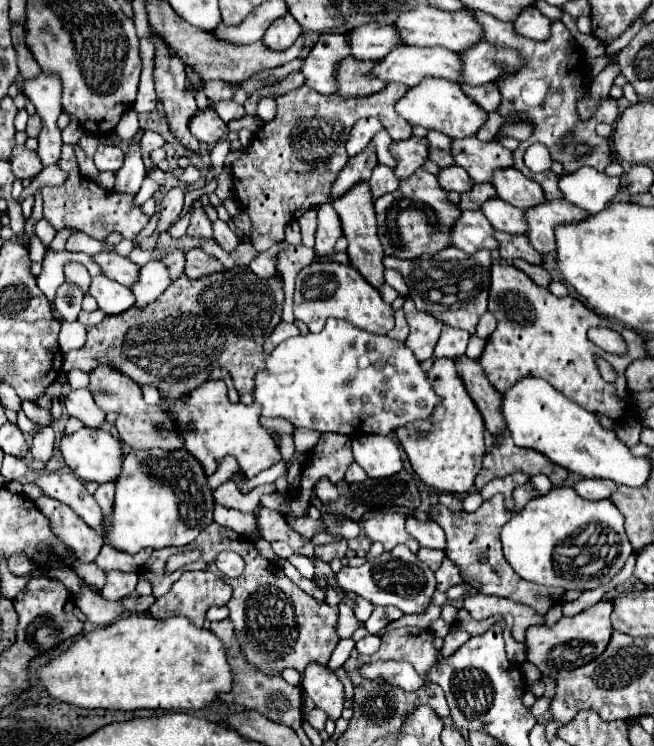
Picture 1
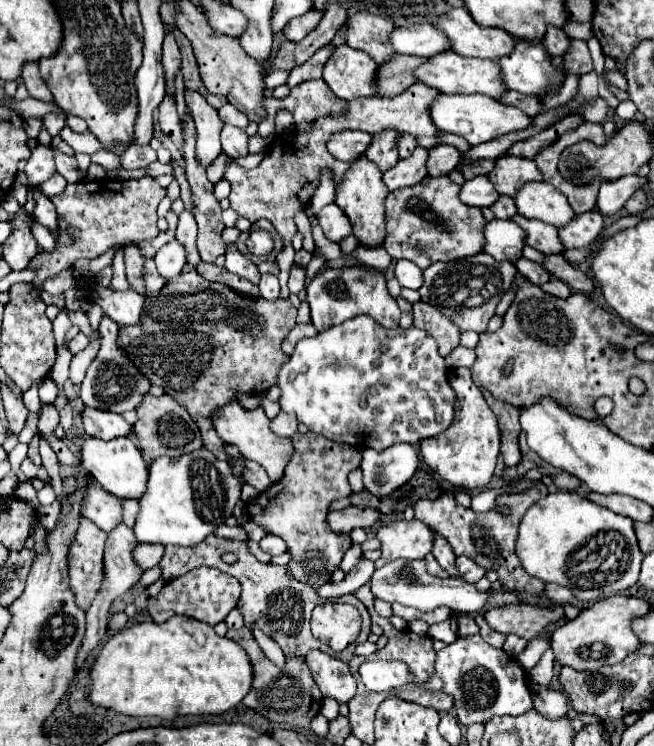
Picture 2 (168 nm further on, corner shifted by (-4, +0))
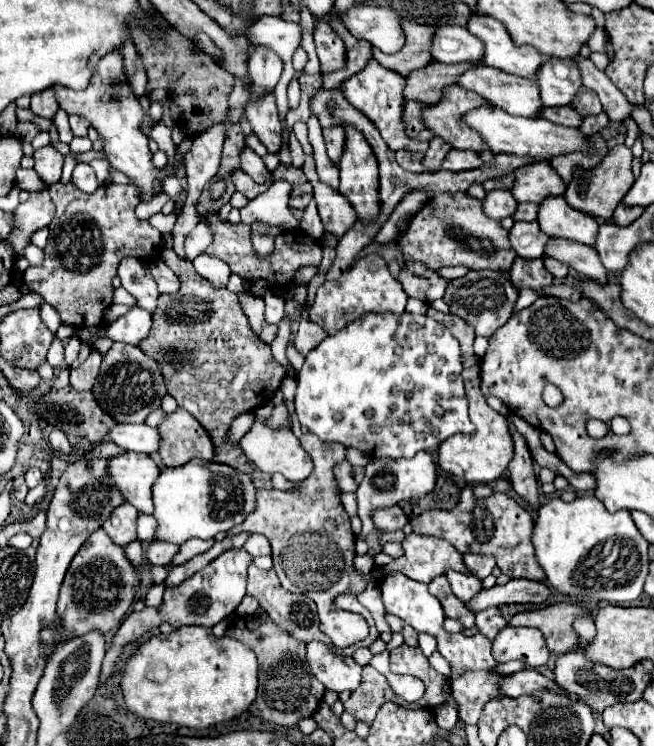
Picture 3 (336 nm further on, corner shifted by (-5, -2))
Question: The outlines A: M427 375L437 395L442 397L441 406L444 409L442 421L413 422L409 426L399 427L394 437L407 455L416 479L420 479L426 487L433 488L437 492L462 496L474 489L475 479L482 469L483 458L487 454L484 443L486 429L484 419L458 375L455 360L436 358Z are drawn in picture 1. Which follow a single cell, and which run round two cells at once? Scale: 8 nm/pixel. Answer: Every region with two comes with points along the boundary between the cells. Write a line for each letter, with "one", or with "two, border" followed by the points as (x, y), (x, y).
A: one

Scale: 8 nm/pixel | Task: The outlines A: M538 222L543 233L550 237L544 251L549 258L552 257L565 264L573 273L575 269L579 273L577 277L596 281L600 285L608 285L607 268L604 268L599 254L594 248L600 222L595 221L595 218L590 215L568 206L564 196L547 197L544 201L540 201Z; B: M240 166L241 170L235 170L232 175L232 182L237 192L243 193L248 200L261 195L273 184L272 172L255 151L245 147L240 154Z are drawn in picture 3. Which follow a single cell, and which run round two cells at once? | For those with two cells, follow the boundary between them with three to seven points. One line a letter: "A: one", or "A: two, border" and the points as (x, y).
A: two, border (550, 238), (557, 236), (593, 247)
B: two, border (241, 170), (260, 183), (272, 180)

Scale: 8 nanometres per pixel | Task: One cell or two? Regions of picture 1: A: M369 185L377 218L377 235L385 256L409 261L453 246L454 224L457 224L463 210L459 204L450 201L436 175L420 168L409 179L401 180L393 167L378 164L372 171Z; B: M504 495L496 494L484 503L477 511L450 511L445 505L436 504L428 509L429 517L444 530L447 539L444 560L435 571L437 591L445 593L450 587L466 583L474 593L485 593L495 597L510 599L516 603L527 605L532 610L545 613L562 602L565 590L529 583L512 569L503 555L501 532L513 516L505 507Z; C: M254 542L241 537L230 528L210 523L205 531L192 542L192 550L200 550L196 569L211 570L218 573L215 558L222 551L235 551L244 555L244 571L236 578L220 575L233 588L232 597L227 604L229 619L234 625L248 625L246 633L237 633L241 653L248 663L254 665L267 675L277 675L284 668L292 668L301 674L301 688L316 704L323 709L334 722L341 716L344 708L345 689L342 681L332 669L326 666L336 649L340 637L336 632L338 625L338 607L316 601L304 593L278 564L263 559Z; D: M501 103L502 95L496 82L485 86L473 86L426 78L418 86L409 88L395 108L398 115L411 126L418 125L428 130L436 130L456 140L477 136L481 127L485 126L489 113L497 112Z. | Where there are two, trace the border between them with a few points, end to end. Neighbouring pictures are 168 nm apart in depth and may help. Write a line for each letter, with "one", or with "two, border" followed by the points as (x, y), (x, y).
A: two, border (401, 180), (392, 192), (385, 192), (374, 200)
B: two, border (444, 556), (447, 556), (457, 567), (464, 582)
C: two, border (325, 665), (312, 660), (305, 667), (302, 674)
D: two, border (462, 85), (461, 88), (488, 113)

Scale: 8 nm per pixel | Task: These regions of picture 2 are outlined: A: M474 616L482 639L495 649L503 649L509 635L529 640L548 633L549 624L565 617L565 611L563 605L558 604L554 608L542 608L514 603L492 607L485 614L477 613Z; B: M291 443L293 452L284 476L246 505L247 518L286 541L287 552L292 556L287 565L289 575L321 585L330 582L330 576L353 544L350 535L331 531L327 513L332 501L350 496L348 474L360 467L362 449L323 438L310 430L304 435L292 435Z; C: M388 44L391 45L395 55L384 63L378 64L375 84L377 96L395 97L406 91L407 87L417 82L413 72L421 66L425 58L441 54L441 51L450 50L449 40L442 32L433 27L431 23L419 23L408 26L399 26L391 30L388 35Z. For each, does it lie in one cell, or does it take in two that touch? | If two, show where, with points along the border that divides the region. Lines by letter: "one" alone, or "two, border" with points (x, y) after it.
A: two, border (483, 614), (482, 616), (493, 630), (501, 632), (506, 636)
B: one
C: two, border (395, 54), (404, 53), (424, 58)

